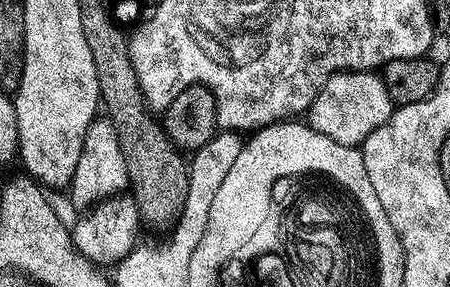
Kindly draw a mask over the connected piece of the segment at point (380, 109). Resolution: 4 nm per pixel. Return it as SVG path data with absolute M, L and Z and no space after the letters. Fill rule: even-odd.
M374 71L336 73L324 83L308 110L308 124L312 131L336 139L336 143L361 146L362 142L394 114L396 106Z

